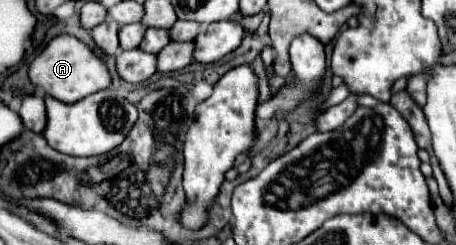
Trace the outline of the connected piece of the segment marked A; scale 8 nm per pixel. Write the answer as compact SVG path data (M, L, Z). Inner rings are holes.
M60 34L48 42L48 46L32 60L28 76L40 92L64 104L68 102L74 104L110 86L110 74L106 70L106 64L90 48L86 48L78 38L68 36L68 34Z

